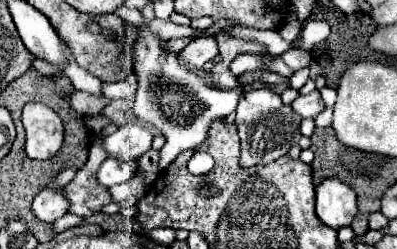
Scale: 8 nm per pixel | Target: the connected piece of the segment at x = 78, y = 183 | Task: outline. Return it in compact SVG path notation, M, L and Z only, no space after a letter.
M96 134L88 162L84 164L84 168L80 168L76 172L74 180L64 190L68 200L70 200L68 212L78 214L82 218L88 218L88 216L100 212L106 204L112 202L110 190L106 190L104 186L98 186L98 180L96 180L96 172L108 156L102 142L104 142L104 136Z

